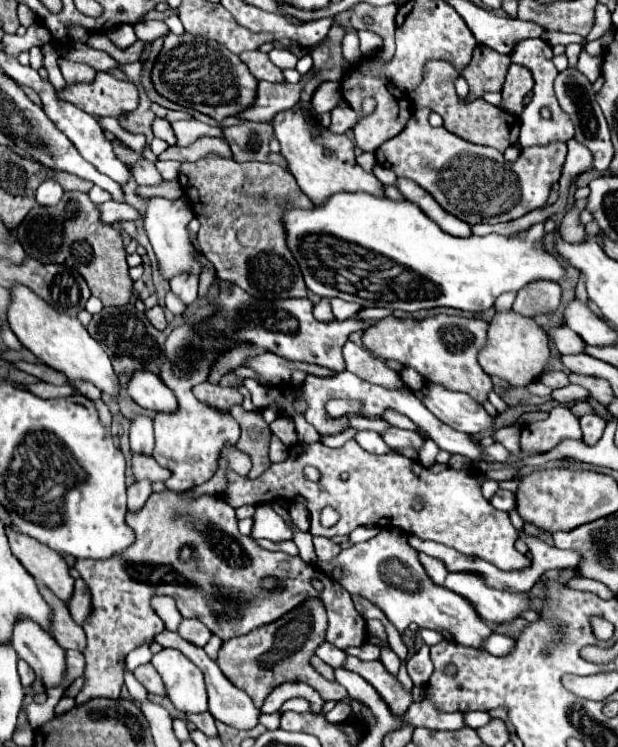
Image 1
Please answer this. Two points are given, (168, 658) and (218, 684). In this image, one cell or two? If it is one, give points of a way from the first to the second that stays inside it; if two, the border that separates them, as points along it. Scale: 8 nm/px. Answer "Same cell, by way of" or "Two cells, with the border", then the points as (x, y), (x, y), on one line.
Two cells, with the border (163, 648), (177, 649), (202, 670), (207, 687), (209, 712)

